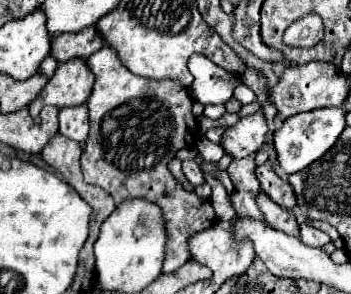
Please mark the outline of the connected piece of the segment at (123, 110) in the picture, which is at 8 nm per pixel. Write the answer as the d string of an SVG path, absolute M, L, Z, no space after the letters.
M103 46L99 52L91 54L87 58L89 70L95 74L93 92L87 100L89 108L89 138L87 138L87 150L81 156L81 168L85 182L95 184L103 188L107 194L113 196L117 202L125 202L127 198L143 198L153 204L157 204L163 210L165 230L167 230L167 246L165 246L165 264L163 274L171 274L177 268L181 268L189 260L187 252L187 240L205 230L215 222L215 210L211 204L203 204L203 200L195 192L187 192L169 172L167 164L173 160L177 150L191 146L197 136L197 120L191 114L193 100L189 98L189 92L185 86L173 80L147 80L141 76L131 74L121 60L117 58L115 50L109 46Z

